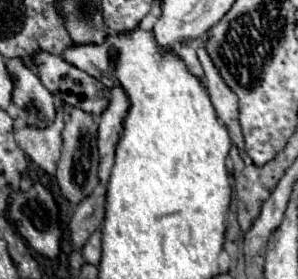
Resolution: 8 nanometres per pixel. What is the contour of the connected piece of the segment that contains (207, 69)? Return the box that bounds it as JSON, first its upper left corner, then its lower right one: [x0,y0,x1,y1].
[192,35,244,151]

